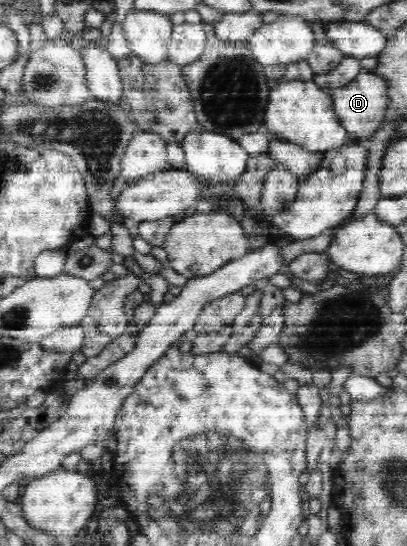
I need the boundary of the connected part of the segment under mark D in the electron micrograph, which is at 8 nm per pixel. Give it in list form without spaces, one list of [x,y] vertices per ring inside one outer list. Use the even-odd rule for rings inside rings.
[[[373,71],[359,72],[347,85],[334,90],[331,98],[338,121],[352,138],[369,139],[384,124],[386,107],[389,106],[387,82]]]

